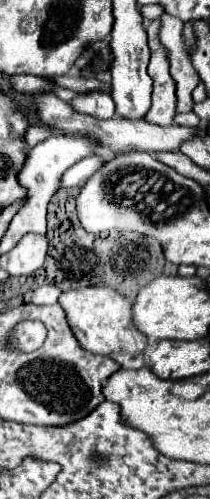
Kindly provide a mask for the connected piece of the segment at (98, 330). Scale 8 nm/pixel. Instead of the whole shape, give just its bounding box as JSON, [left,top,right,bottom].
[59,286,151,370]

